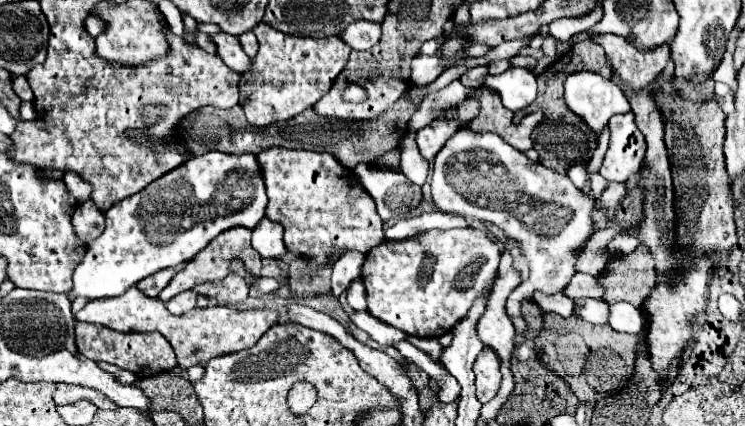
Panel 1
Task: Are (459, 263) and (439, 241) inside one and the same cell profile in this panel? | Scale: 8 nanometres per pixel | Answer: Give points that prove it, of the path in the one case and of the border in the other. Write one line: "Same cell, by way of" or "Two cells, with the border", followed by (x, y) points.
Same cell, by way of (452, 249)

